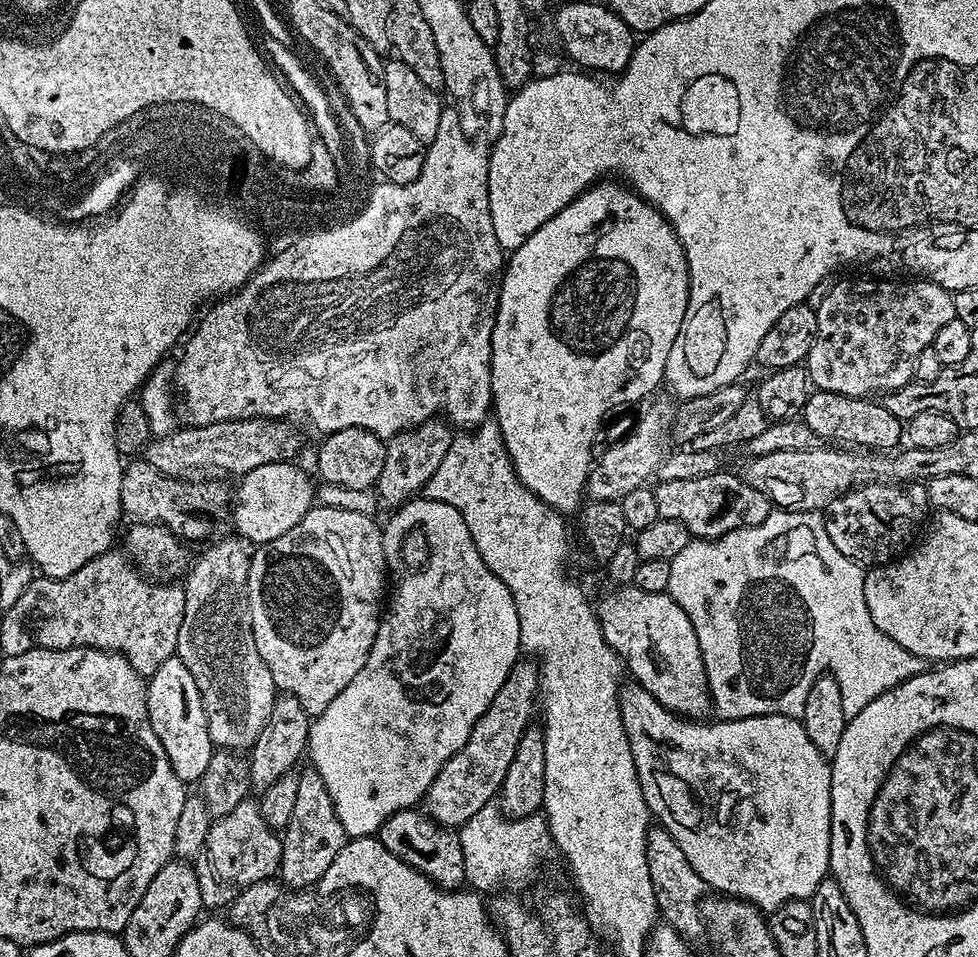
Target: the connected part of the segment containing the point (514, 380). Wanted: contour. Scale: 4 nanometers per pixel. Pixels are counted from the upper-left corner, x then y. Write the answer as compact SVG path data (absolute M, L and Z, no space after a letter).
M612 182L593 184L578 198L574 198L574 202L558 210L558 214L550 218L550 222L538 226L538 230L534 230L534 234L530 234L530 238L526 238L522 246L511 249L504 265L504 281L500 284L500 301L494 322L492 335L494 422L500 427L517 478L557 514L572 511L575 513L585 499L588 474L594 463L592 446L597 443L596 431L599 430L604 415L614 411L615 408L622 407L623 404L636 404L643 396L650 395L656 387L661 387L670 346L674 346L678 338L678 330L682 330L682 318L686 318L690 278L686 254L678 234L672 229L671 222L655 206L643 200L638 192L633 192L631 188L620 182L608 183Z

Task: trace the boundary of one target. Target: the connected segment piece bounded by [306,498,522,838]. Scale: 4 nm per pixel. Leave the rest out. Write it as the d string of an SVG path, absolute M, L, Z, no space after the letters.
M414 498L401 505L391 513L388 525L383 525L384 534L384 558L387 571L390 573L390 584L396 589L391 589L390 599L383 609L380 618L380 632L374 638L374 646L370 646L370 654L366 666L354 674L350 686L322 710L320 716L315 717L308 726L308 747L306 756L311 767L322 774L322 782L326 782L326 790L330 790L330 798L334 802L334 814L338 814L338 822L342 822L344 833L350 838L358 836L376 836L379 833L382 822L390 818L390 814L401 812L404 808L416 808L422 798L428 793L428 787L438 778L438 770L462 746L466 746L466 738L470 738L470 730L486 714L490 702L494 702L494 694L502 690L502 682L506 682L506 674L521 659L520 647L520 623L518 622L518 610L514 606L513 595L509 588L488 566L482 561L477 546L470 536L470 530L466 527L461 514L448 503L440 500L425 500Z

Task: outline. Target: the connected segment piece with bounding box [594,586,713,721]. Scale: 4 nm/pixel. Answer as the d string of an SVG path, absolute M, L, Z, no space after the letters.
M620 586L612 591L616 592L606 593L601 598L600 605L595 605L594 611L604 640L614 649L623 667L632 671L631 679L650 690L650 694L654 694L662 706L676 715L703 721L707 717L704 715L713 711L712 696L708 693L708 679L702 662L702 650L698 646L698 634L694 634L694 626L686 610L682 610L682 606L678 606L678 602L674 602L674 598L667 592L646 594L631 586Z

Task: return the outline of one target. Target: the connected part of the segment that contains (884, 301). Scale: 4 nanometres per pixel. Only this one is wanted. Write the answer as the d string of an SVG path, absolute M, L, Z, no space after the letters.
M840 278L837 279L834 290L827 295L822 306L815 309L818 318L818 334L814 338L814 346L810 346L810 354L806 361L808 378L812 382L813 389L821 392L833 392L834 394L846 394L847 396L863 396L865 398L875 397L877 395L875 392L880 392L879 394L893 392L911 382L916 374L918 354L922 354L922 350L931 348L938 330L942 330L942 326L946 326L946 322L956 319L952 293L942 286L923 278L908 278L905 284L899 284L896 280L843 280L843 278Z

